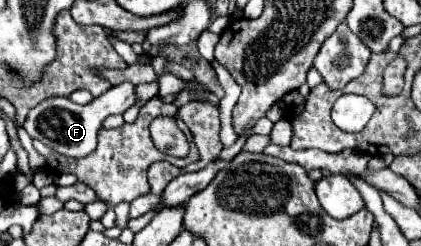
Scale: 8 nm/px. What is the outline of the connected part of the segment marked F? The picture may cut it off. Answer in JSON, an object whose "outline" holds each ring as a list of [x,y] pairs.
{"outline":[[[129,82],[109,88],[99,98],[93,98],[87,106],[79,106],[79,104],[71,102],[69,98],[45,98],[41,104],[37,104],[29,112],[23,128],[27,130],[27,134],[31,138],[41,140],[45,146],[53,148],[55,152],[69,156],[69,158],[83,158],[97,148],[97,132],[99,132],[103,120],[111,114],[123,114],[127,108],[131,108],[135,104],[137,104],[135,86]]]}

